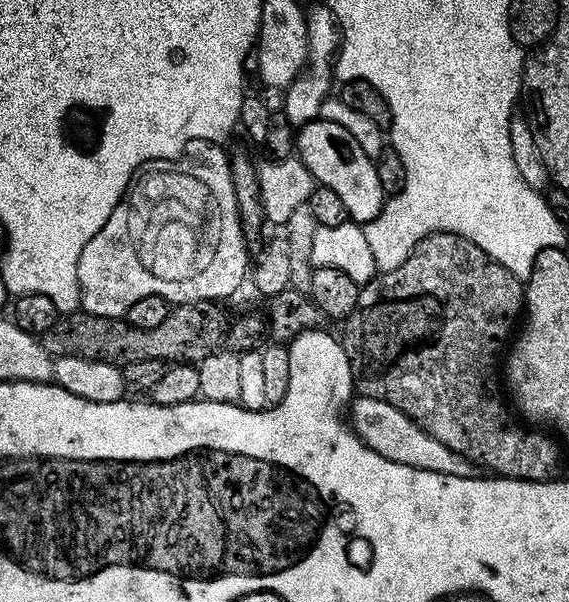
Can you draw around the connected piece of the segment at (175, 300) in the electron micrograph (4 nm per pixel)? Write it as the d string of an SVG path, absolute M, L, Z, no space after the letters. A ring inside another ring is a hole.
M193 139L184 146L183 155L174 159L153 159L151 163L145 163L132 177L128 190L120 199L119 205L110 213L106 225L82 249L82 257L76 266L76 280L80 286L80 307L92 315L98 317L114 317L115 319L127 316L130 305L142 297L157 295L167 299L169 304L179 305L181 303L196 303L200 299L211 299L213 301L224 301L227 295L232 295L243 283L250 271L250 259L248 263L248 251L244 248L246 236L244 227L240 224L238 213L238 201L234 197L234 181L232 180L232 164L229 152L219 143L207 143L201 139Z

